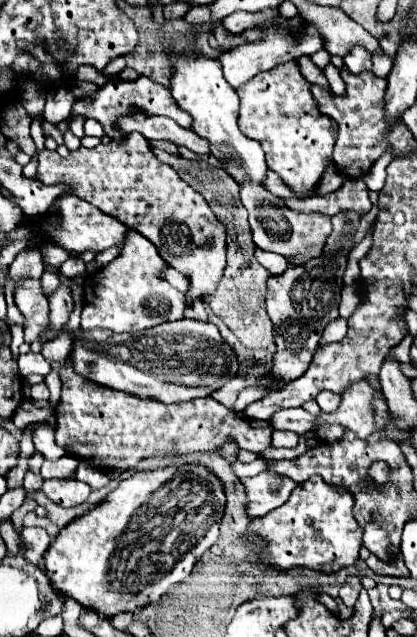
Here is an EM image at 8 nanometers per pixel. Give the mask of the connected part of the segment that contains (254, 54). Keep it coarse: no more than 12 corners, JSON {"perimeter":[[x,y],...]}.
{"perimeter":[[268,29],[260,41],[222,53],[234,89],[260,71],[324,49],[322,35]]}

